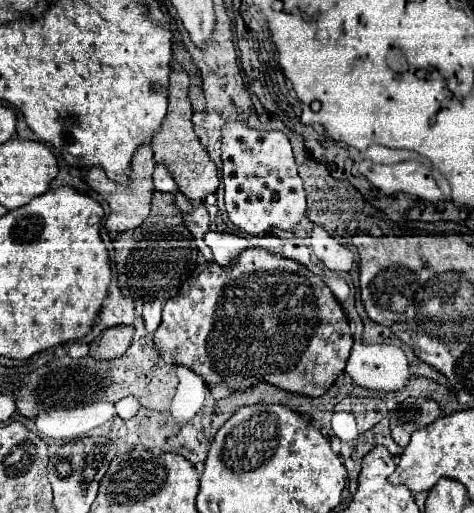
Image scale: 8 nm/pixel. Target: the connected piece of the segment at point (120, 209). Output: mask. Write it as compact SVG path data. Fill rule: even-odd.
M141 146L137 152L135 152L135 158L131 160L131 186L119 186L115 182L111 182L107 176L105 176L105 170L103 168L91 168L85 176L87 184L105 198L105 202L109 204L111 208L111 214L107 216L107 222L105 222L105 228L113 234L121 234L121 232L127 232L127 230L133 230L137 226L143 224L143 220L149 216L149 210L151 210L151 194L153 194L153 170L155 170L155 162L153 162L153 154L151 154L151 148L149 146Z

